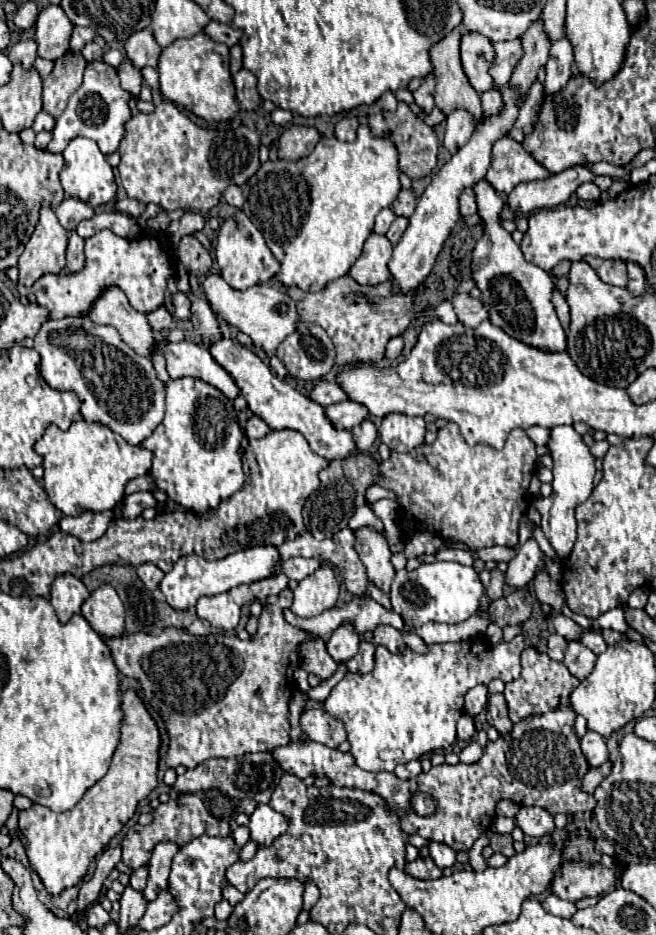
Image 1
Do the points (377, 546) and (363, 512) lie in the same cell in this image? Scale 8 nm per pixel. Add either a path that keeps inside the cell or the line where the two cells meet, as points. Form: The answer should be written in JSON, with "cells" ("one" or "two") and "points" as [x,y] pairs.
{"cells":"two","points":[[354,531],[358,530],[358,528],[361,528],[362,526],[368,526],[369,528],[374,528],[374,530],[378,530],[379,532],[384,533]]}

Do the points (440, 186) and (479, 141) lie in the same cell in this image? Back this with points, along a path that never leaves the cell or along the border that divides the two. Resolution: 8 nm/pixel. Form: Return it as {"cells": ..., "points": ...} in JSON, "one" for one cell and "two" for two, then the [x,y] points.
{"cells":"one","points":[[460,166]]}

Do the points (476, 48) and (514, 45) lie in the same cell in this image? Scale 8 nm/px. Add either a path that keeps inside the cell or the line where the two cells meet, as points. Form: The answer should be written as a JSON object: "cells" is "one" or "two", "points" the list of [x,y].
{"cells":"two","points":[[492,88],[492,81],[489,69],[491,66],[493,43]]}

